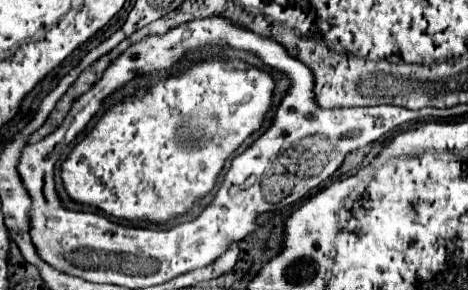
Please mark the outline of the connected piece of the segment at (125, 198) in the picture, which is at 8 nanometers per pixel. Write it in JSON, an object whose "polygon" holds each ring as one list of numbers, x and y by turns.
{"polygon":[[206,59,204,63,198,63,194,67,190,67,188,71,178,73,178,77,168,77,162,83,156,83,150,87,150,91,142,97,142,99,126,99,122,103,118,103,114,109,110,109,96,125,94,129,72,149,72,153,68,155,68,159,62,163,62,181,64,187,68,191,68,195,78,201,78,203,86,203,92,207,102,209,104,213,112,215,112,217,122,217,122,219,144,219,150,223,166,223,170,219,174,219,176,215,182,215,186,209,190,209,190,205,198,199,202,199,204,195,210,193,216,175,222,171,224,161,240,147,240,143,244,143,244,139,256,131,264,117,266,111,270,107,270,97,272,97,272,89,274,89,274,79,270,75,266,75,264,71,260,71,258,67,248,67,244,61,238,59]]}

